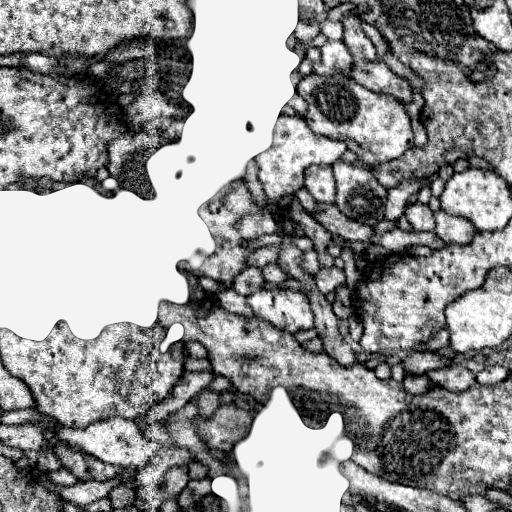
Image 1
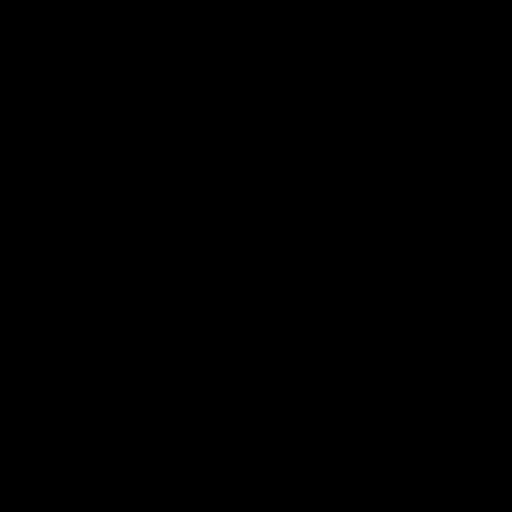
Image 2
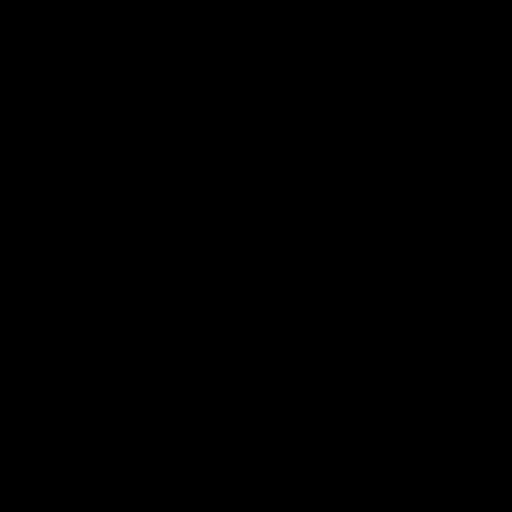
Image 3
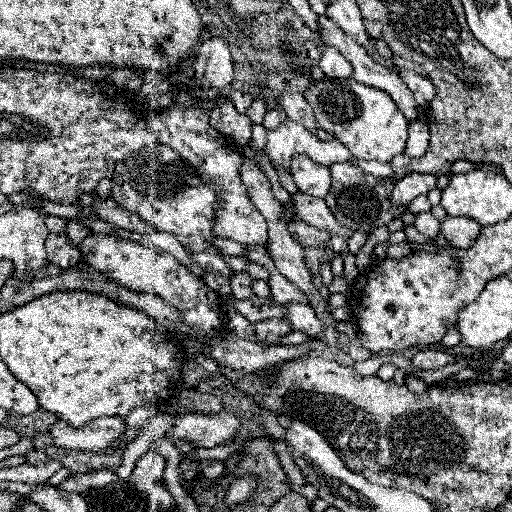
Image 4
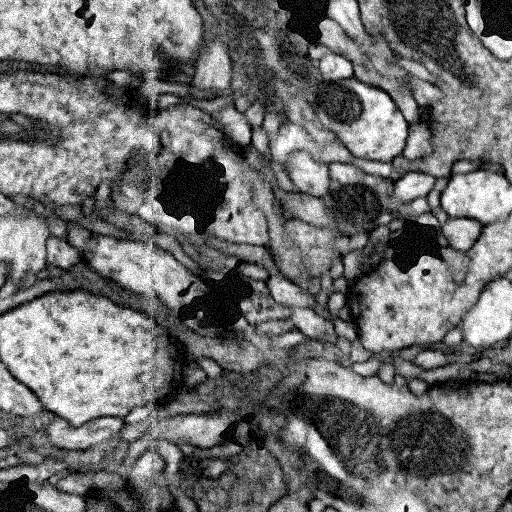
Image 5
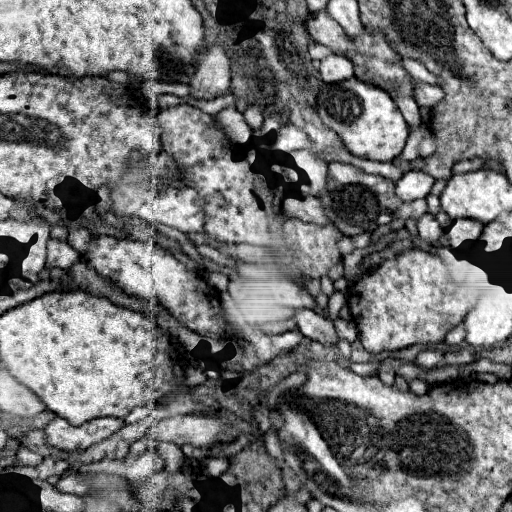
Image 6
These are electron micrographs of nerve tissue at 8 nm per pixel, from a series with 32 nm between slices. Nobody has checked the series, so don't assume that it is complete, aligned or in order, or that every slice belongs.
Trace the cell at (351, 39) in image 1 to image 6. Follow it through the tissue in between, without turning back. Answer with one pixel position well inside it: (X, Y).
(343, 7)

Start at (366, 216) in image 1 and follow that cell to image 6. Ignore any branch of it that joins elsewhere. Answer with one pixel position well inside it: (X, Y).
(358, 203)

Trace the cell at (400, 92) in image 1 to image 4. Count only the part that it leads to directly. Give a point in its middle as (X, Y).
(366, 71)

